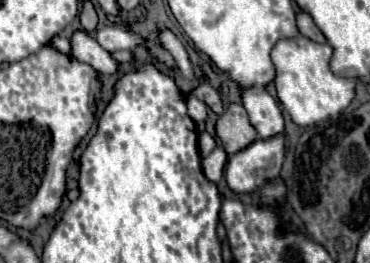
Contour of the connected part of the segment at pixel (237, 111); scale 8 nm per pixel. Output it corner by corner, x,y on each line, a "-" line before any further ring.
230,104
228,110
218,118
216,136
228,154
242,150
256,140
256,130
252,128
242,104

